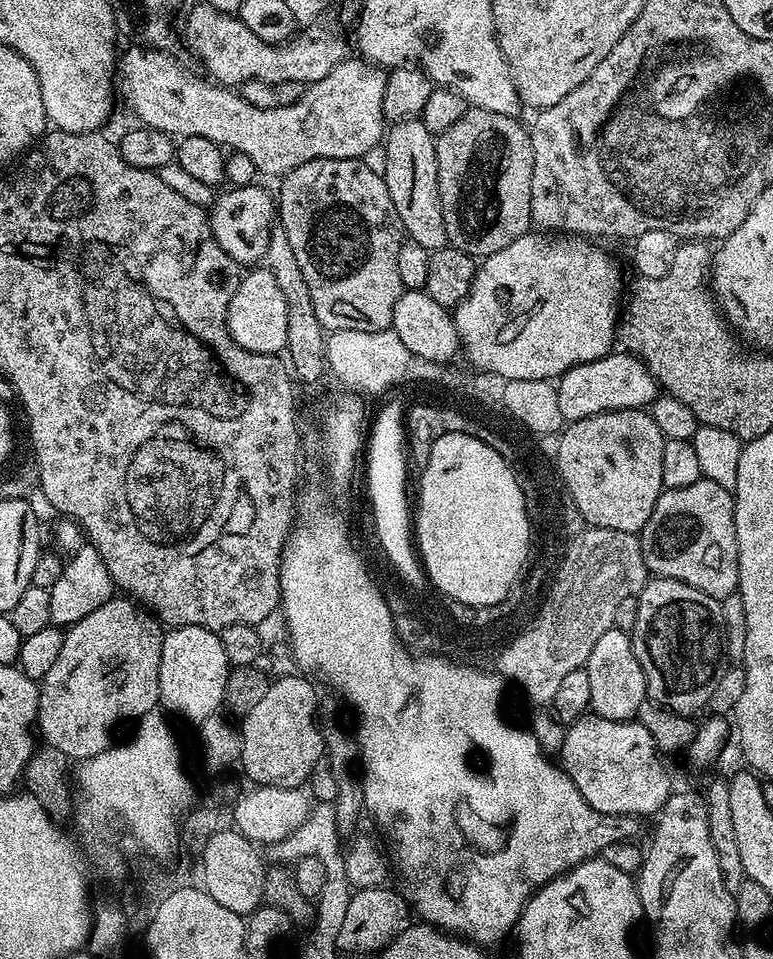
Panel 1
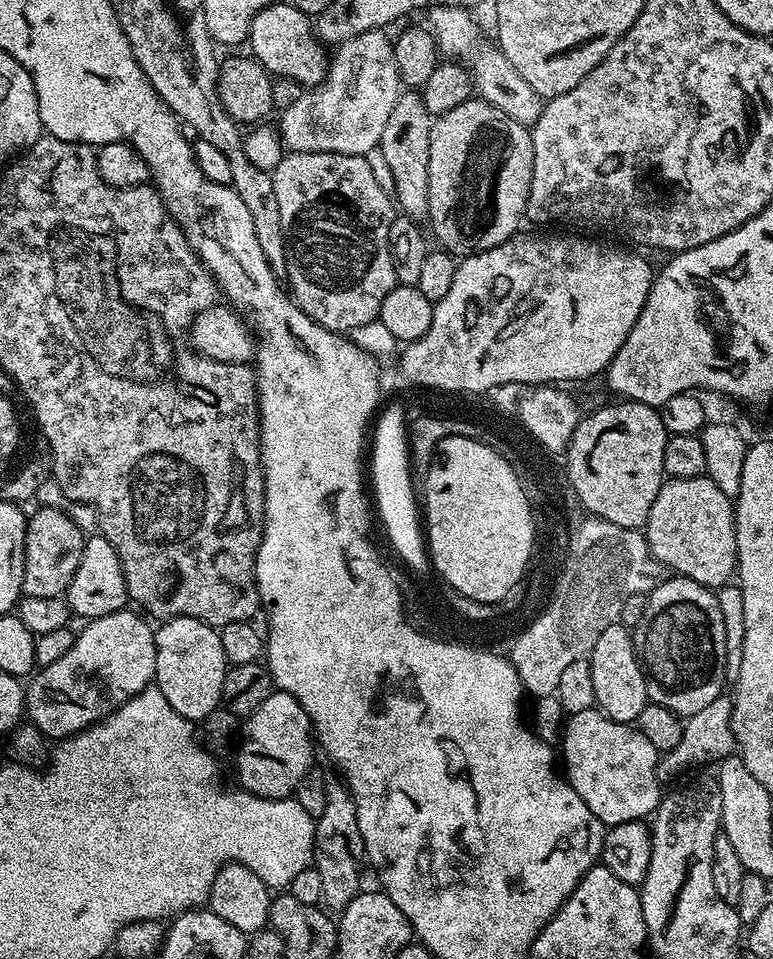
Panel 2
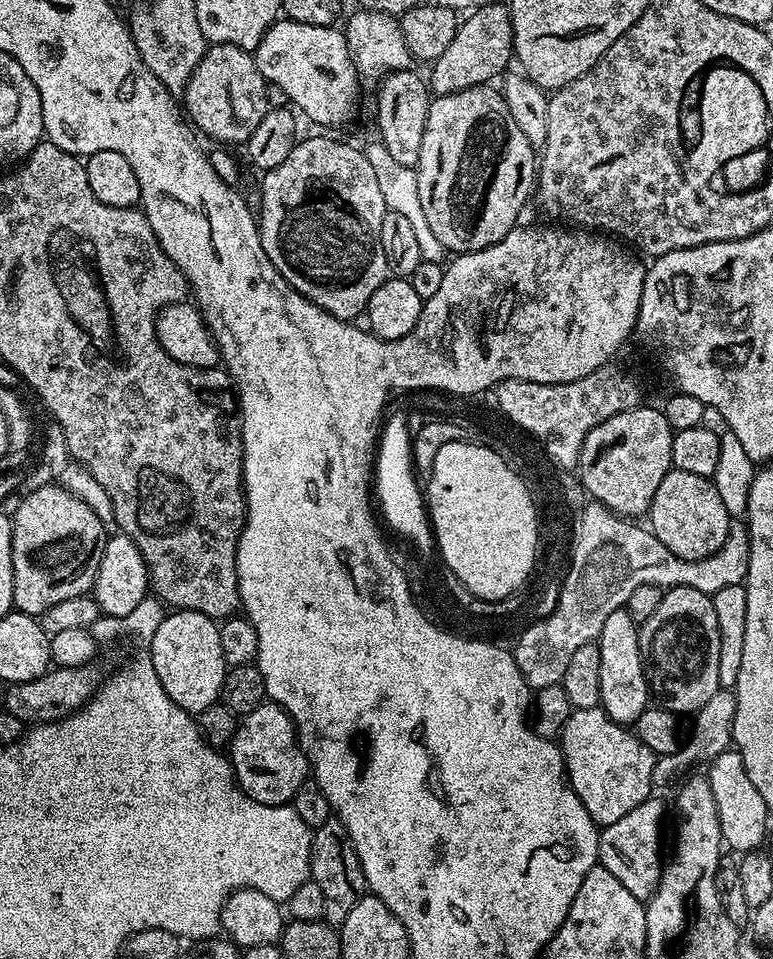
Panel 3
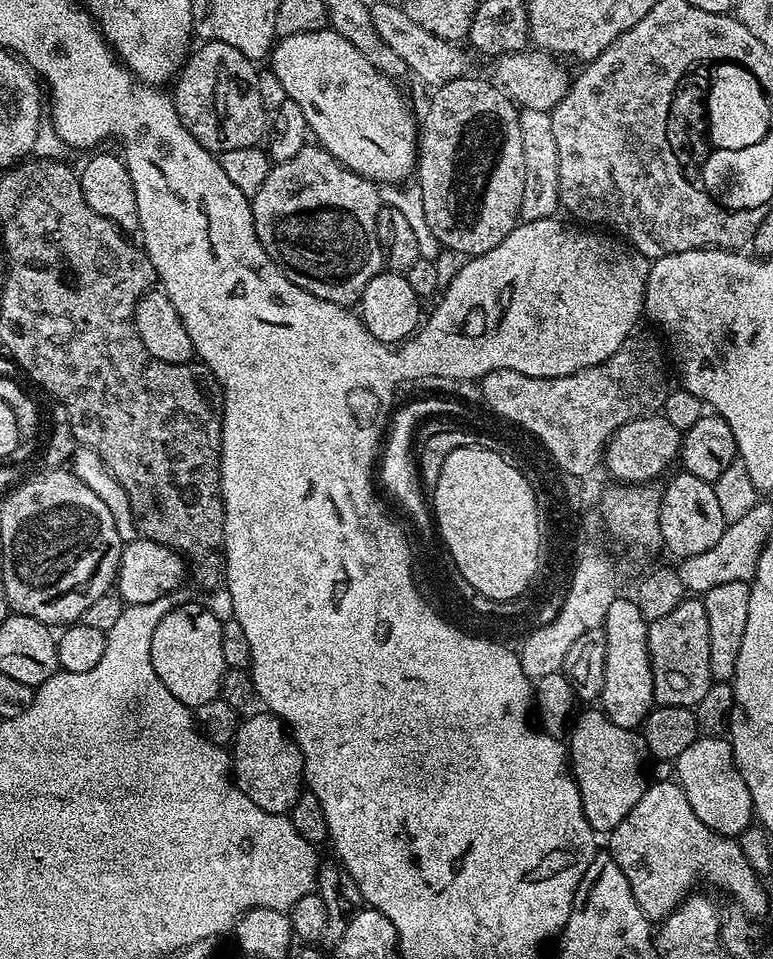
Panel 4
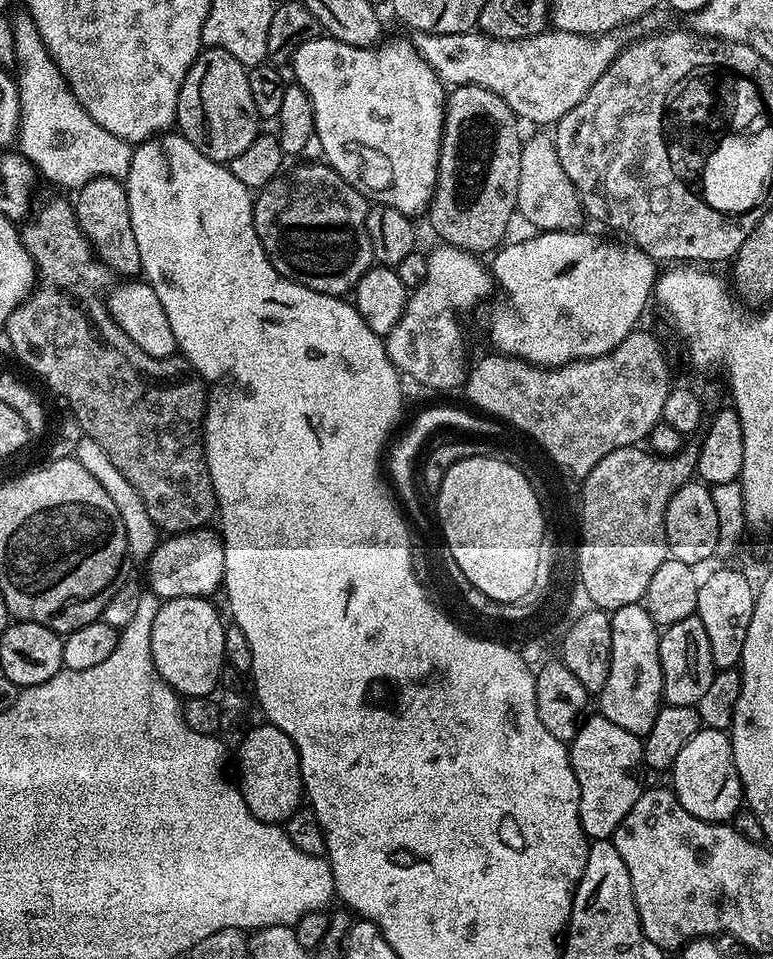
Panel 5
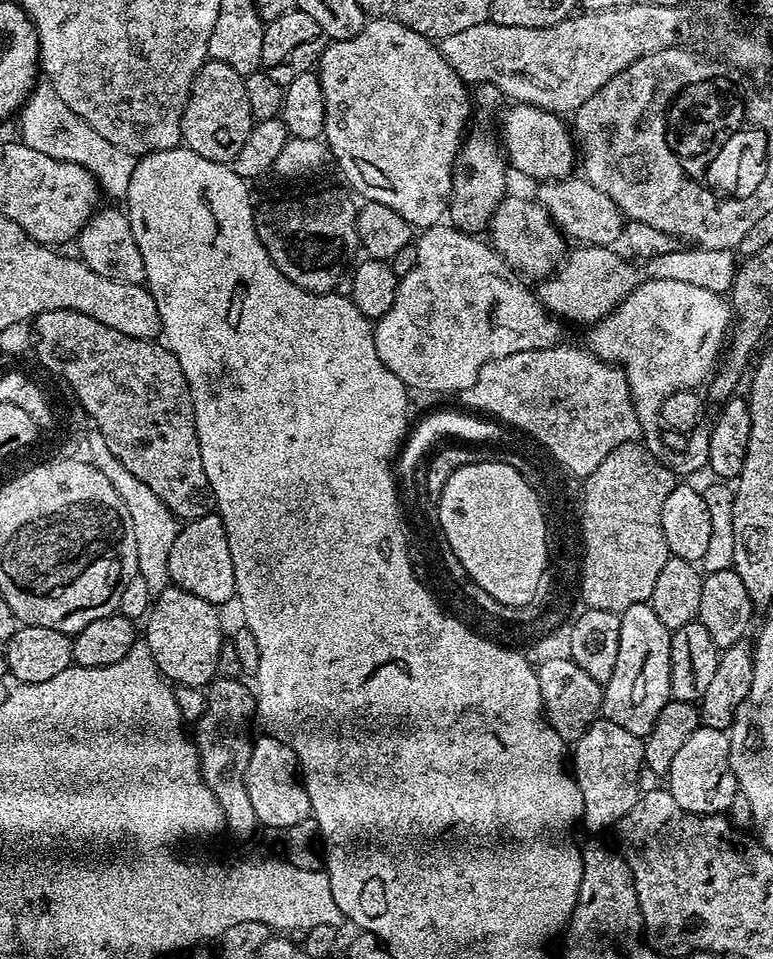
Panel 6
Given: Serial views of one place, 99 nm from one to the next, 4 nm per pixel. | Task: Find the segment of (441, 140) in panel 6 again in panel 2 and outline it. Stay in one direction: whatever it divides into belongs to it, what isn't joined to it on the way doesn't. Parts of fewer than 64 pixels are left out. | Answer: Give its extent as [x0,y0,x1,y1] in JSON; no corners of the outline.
[247,2,330,86]

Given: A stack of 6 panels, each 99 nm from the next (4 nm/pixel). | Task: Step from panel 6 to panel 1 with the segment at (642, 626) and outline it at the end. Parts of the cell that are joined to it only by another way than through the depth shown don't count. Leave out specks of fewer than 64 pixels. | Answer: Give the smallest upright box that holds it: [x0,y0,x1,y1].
[586,628,648,720]

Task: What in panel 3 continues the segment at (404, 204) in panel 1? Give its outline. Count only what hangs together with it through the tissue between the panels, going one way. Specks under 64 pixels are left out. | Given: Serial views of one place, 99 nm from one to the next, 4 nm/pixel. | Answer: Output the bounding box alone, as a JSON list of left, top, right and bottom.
[376,67,430,169]

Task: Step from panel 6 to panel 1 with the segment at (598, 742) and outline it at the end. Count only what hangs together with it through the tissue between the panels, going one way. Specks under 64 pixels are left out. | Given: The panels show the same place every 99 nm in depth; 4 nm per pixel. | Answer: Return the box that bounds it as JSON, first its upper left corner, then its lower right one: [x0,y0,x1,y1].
[558,714,674,818]

